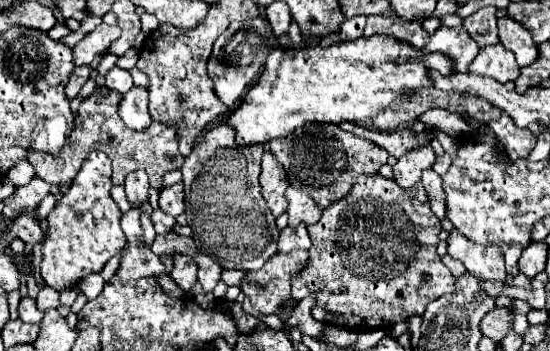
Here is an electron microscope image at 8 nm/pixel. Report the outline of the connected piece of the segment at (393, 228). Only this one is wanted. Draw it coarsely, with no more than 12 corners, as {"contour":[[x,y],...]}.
{"contour":[[360,176],[292,298],[356,332],[454,290],[420,182]]}

